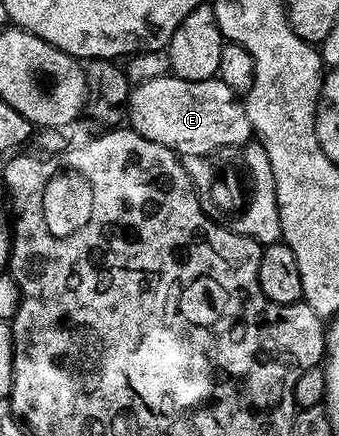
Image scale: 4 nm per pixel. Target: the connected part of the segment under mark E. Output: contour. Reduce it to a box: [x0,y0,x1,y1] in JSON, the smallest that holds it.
[127,73,254,158]

